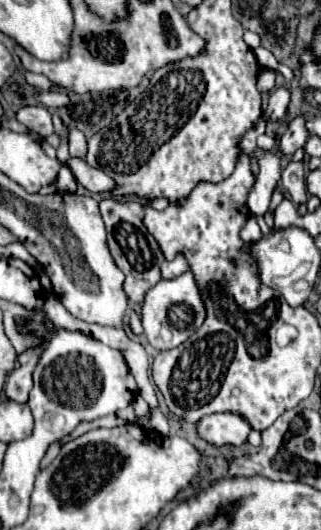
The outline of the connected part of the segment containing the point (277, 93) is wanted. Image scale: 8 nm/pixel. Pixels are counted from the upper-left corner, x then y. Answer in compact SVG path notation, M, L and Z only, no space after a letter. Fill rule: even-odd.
M275 88L269 94L269 106L265 110L265 118L267 120L281 120L287 112L287 104L289 104L289 90L287 88Z

